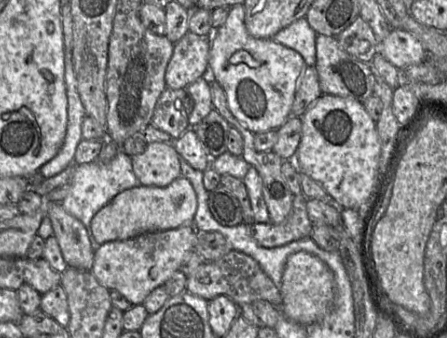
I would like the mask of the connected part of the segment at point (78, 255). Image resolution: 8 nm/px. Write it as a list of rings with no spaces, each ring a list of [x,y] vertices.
[[[49,202],[47,217],[51,220],[53,236],[57,239],[64,261],[68,267],[91,271],[94,251],[85,226],[77,218],[67,213],[59,202]]]

